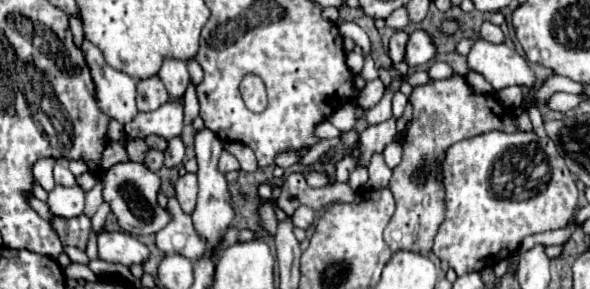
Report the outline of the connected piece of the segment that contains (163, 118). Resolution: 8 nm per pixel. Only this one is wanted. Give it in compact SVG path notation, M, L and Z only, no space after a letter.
M168 100L156 112L138 112L138 116L124 126L130 138L146 138L158 134L166 140L178 136L184 128L184 104L180 100Z

